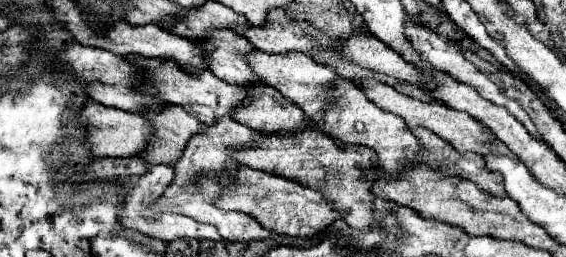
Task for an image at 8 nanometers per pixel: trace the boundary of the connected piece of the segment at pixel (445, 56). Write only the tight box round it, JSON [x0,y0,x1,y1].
[405,19,541,139]

